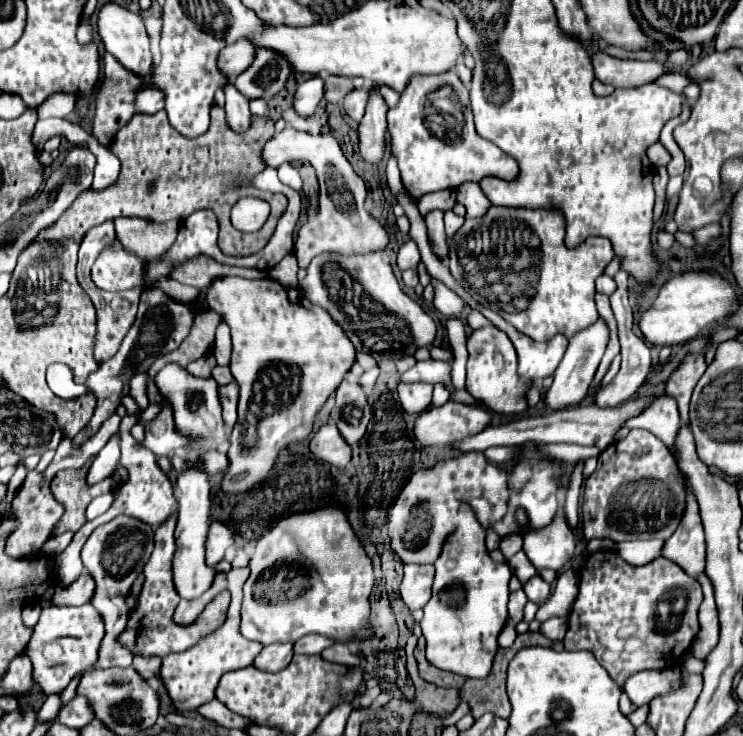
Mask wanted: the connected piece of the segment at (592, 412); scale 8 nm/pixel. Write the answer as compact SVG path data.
M638 395L630 401L626 401L624 405L618 407L596 407L596 405L586 405L586 407L574 407L574 409L566 409L566 411L548 411L544 415L538 417L522 417L516 421L508 421L508 423L496 423L486 427L482 433L468 437L460 443L454 443L456 449L468 453L468 451L486 451L488 447L494 445L522 445L526 441L536 441L536 443L578 443L578 445L596 445L600 451L604 451L612 441L614 435L622 429L622 425L640 415L644 409L648 409L648 405L652 405L652 401L658 399L658 395Z

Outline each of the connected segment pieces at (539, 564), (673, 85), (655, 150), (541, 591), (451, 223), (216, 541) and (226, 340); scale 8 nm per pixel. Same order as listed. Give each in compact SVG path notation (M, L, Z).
M558 513L548 527L524 533L524 553L538 571L562 571L572 561L574 549L576 539L562 513Z
M668 73L664 77L658 79L658 85L664 85L668 89L674 89L674 91L682 91L686 85L690 85L693 82L690 80L690 77L686 77L686 73Z
M654 143L654 145L648 149L648 157L650 157L650 161L652 161L656 167L670 163L670 153L666 151L666 147L664 147L662 143Z
M536 573L534 577L530 577L526 583L524 583L524 591L528 595L530 601L536 601L536 603L544 603L550 595L550 585Z
M446 213L444 215L444 223L446 223L446 233L448 237L454 237L454 233L460 229L460 225L464 225L464 219L454 215L454 213Z
M210 521L210 527L208 527L208 541L204 545L204 551L206 551L206 561L210 567L214 567L216 563L220 563L228 551L228 547L232 547L234 543L234 535L232 531L218 523L218 521Z
M220 321L218 331L216 331L216 341L214 341L214 357L218 365L228 365L230 363L230 329L224 321Z

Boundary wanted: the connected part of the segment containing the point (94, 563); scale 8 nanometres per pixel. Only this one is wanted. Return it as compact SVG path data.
M120 515L112 519L110 523L104 523L98 529L94 529L94 533L88 537L88 541L82 547L82 563L96 581L92 605L100 611L104 619L104 629L106 629L106 635L100 645L100 657L94 669L132 665L132 659L134 659L132 653L128 653L128 649L124 649L124 645L120 645L118 641L120 633L124 633L128 625L128 613L130 613L124 597L130 591L130 585L142 573L142 567L146 565L152 553L152 545L154 545L154 529L150 525L144 525L142 521L136 521L134 517Z

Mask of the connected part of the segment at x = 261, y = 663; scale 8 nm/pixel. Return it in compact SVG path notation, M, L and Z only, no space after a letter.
M276 643L276 645L268 645L260 651L260 655L254 661L254 667L262 669L262 671L280 671L284 667L288 667L288 663L292 661L294 653L292 653L292 645L294 643Z

